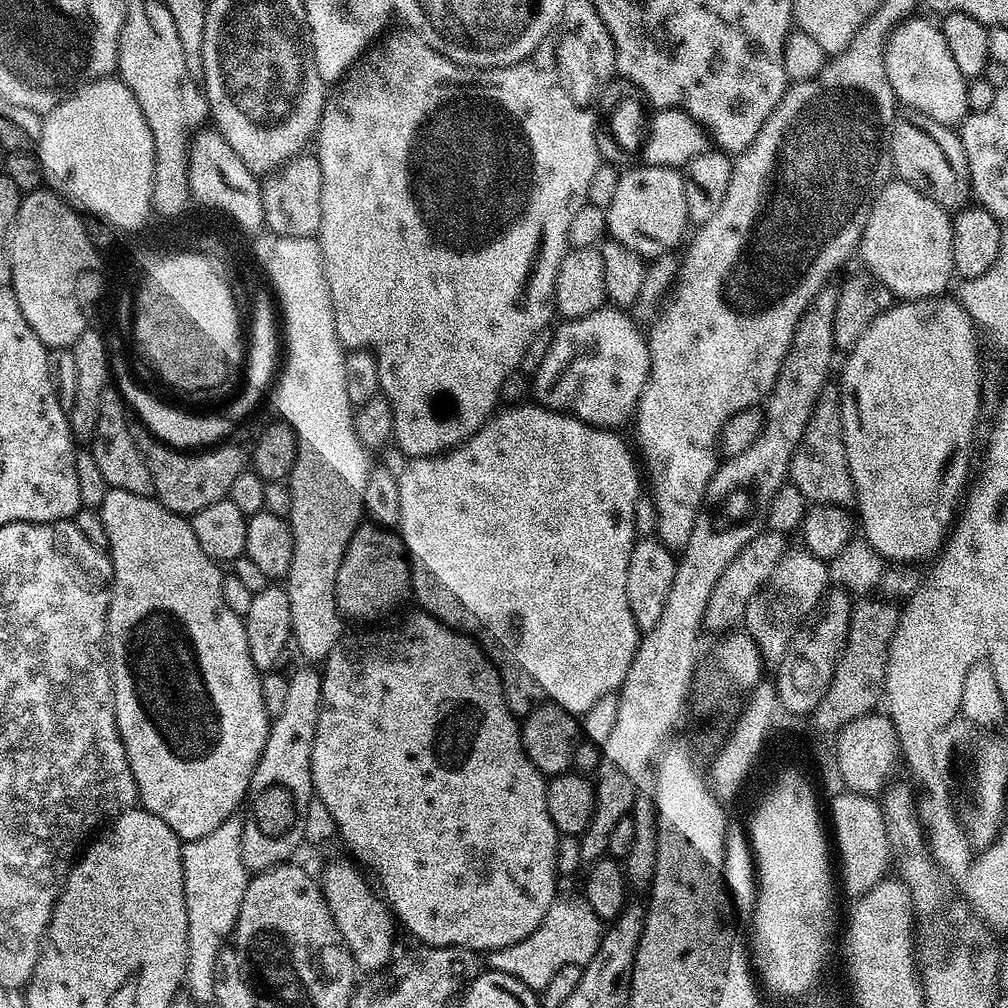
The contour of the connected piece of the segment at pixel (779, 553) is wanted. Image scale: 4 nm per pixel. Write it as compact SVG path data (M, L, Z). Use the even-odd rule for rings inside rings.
M771 530L759 532L737 554L734 562L730 562L730 566L726 566L726 574L722 574L722 578L718 578L718 586L714 586L714 594L710 594L710 602L706 606L704 628L707 631L724 634L729 630L735 629L743 621L747 604L755 595L760 593L760 589L764 587L771 575L774 574L775 568L785 556L786 547L784 547L784 540L786 540L786 536L783 532L773 532Z

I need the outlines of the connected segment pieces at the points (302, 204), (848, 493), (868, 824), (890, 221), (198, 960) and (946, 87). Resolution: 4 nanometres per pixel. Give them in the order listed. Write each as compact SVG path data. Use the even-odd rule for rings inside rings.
M303 152L285 161L283 167L261 181L263 218L267 231L284 237L317 237L322 220L322 168L316 156Z
M829 386L822 390L820 401L810 414L806 434L802 434L802 442L792 456L790 482L798 486L798 490L802 490L802 494L812 504L833 504L846 509L855 505L856 491L844 453L839 387Z
M840 790L832 800L832 828L836 831L834 848L840 851L838 880L844 883L844 892L851 898L859 898L889 875L892 864L890 838L886 838L886 818L879 799L857 792Z
M896 178L881 188L876 196L870 218L860 239L858 256L864 259L863 267L881 280L901 301L924 300L949 291L948 283L954 280L954 250L952 249L952 216L933 200L926 198L914 186Z
M240 818L227 820L218 830L206 834L206 838L187 841L180 850L188 923L186 991L200 1006L214 1001L214 961L235 933L242 894L246 894L250 879L248 868L242 862L243 825Z
M913 14L903 20L886 42L884 61L886 78L890 78L896 99L905 109L926 114L926 118L934 118L934 122L949 126L958 126L968 117L966 94L969 80L962 70L958 70L939 23L931 24L923 20L920 14Z

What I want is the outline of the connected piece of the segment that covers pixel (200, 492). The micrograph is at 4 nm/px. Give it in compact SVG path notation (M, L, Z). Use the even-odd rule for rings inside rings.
M133 419L130 423L130 434L144 455L146 466L150 466L150 478L154 478L155 499L160 505L179 516L190 518L198 510L206 510L214 502L227 497L230 486L234 486L234 478L246 468L246 452L235 448L230 442L207 450L181 450L164 443L148 431L143 421Z

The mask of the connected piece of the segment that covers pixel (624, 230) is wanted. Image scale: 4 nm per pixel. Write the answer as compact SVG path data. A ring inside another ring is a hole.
M641 163L639 167L620 173L618 190L606 209L608 236L622 242L622 246L630 246L630 250L634 250L634 254L639 256L645 258L666 256L676 250L672 248L681 247L690 228L684 178L675 168L650 166L645 163Z

